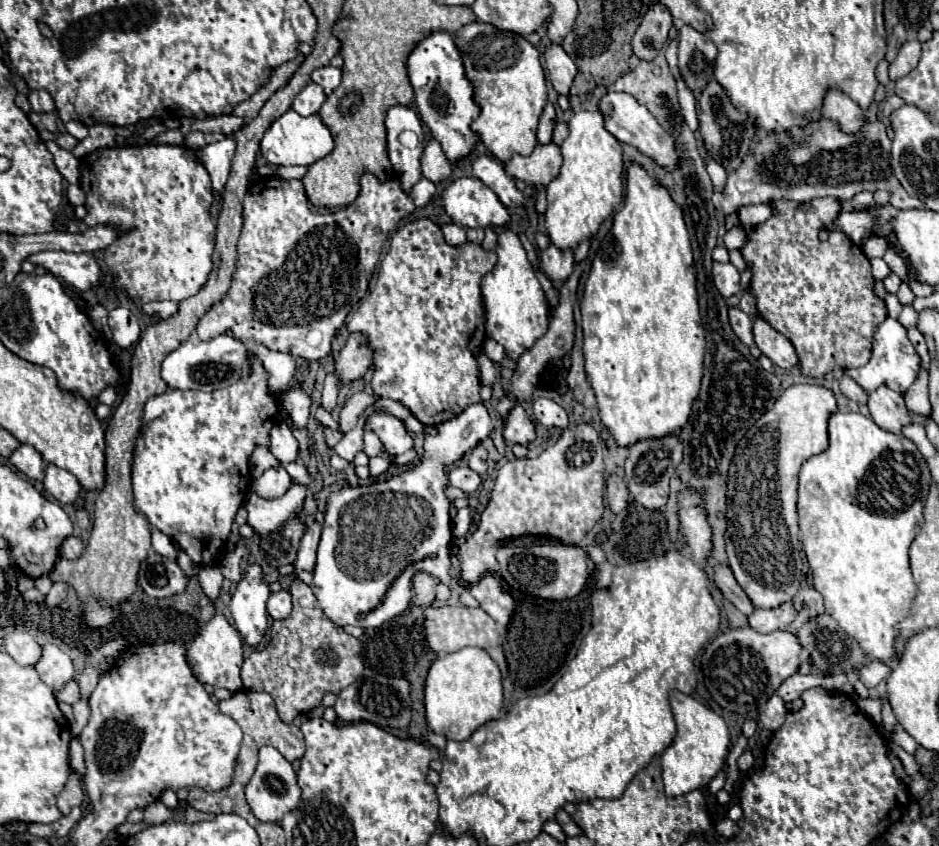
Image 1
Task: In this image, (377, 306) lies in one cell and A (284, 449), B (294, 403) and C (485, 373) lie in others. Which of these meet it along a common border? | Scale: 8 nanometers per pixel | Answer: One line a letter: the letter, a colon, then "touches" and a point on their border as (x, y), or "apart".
A: apart
B: apart
C: touches (478, 367)

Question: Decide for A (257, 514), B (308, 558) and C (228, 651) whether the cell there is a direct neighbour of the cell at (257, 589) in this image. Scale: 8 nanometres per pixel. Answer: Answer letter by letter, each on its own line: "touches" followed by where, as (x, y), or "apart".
A: apart
B: apart
C: touches (238, 632)

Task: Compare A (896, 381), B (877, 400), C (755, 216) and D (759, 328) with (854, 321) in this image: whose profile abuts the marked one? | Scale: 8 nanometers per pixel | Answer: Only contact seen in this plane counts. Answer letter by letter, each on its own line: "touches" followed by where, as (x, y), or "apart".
A: touches (871, 347)
B: apart
C: touches (770, 217)
D: touches (784, 336)

